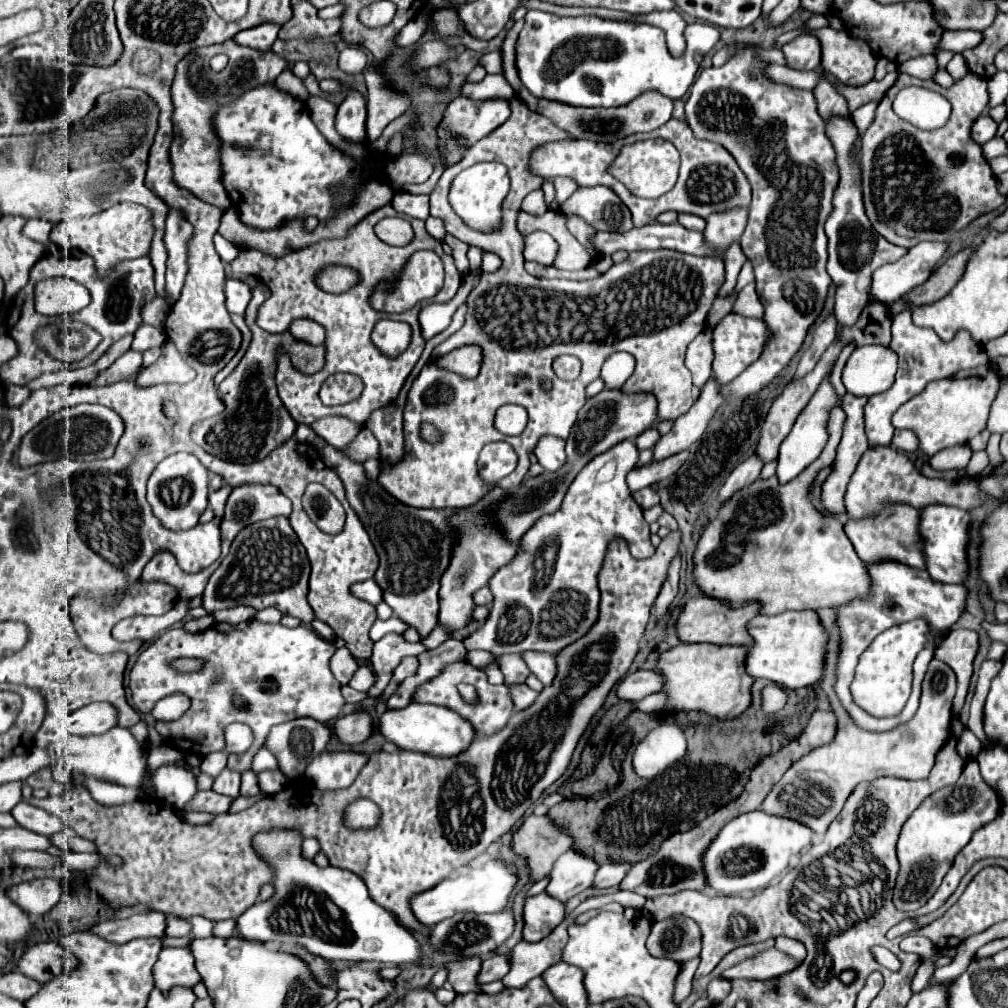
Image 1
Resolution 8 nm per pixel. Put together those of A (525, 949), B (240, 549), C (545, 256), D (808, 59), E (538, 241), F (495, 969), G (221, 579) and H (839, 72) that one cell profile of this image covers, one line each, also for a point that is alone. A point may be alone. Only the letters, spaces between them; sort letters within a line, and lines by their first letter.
A
B G
C E
D
F
H

